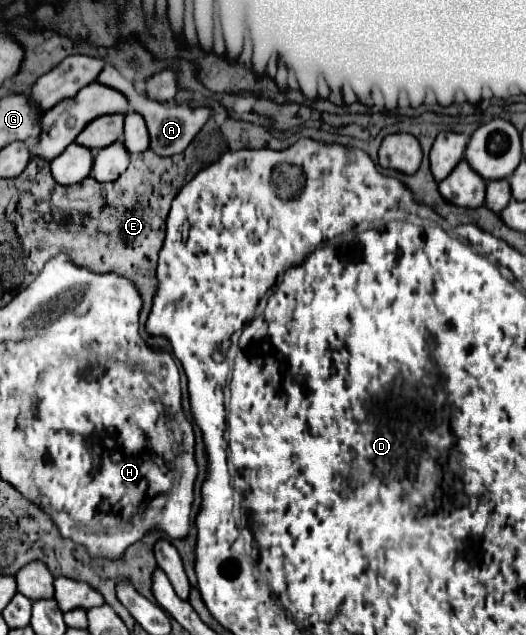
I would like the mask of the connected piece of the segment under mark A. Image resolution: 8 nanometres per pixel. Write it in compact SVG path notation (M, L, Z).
M105 65L105 69L99 73L97 81L127 95L127 101L129 101L131 111L139 113L139 115L147 121L147 131L149 131L149 137L151 137L149 149L151 149L153 153L161 155L161 157L171 157L171 155L183 153L185 147L193 141L193 137L199 133L199 129L205 125L205 121L209 119L209 113L211 113L207 107L191 109L191 107L187 107L187 105L175 105L175 107L169 107L169 109L167 109L163 103L149 101L145 95L139 95L139 93L133 89L133 83L129 83L113 65Z

